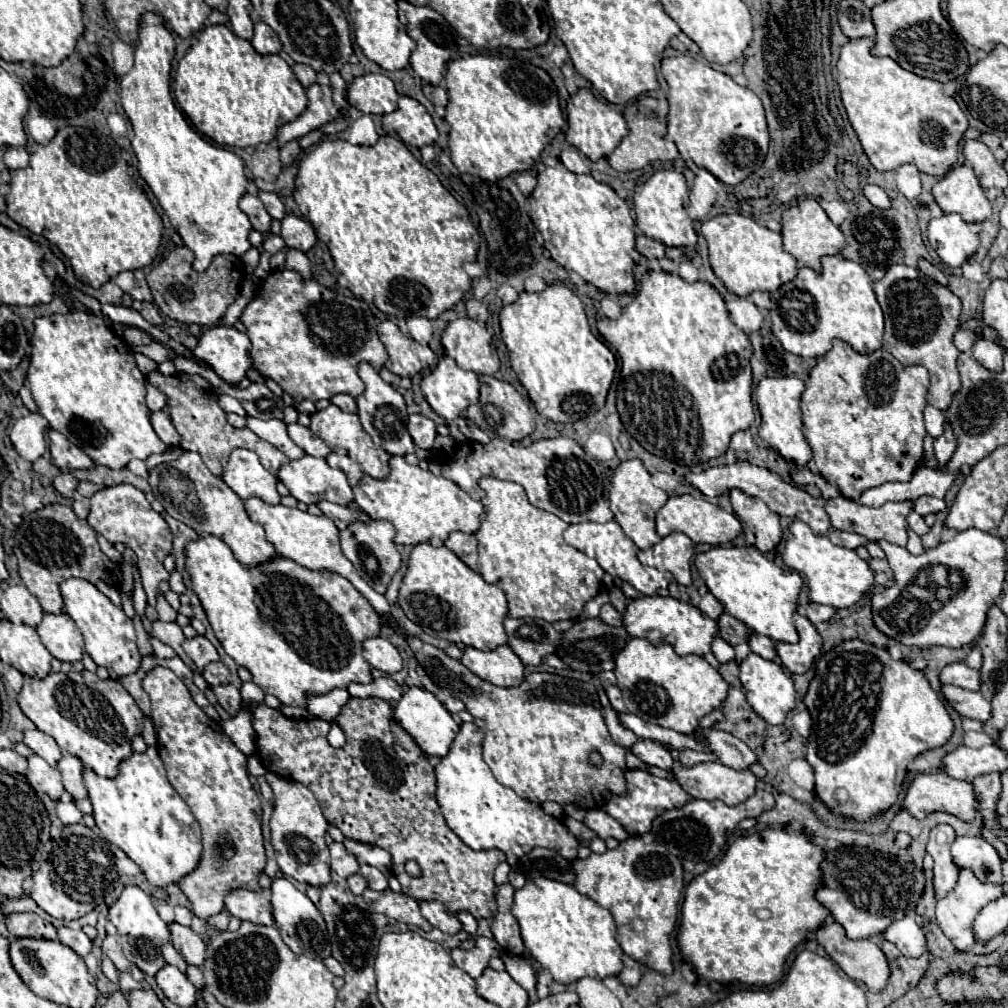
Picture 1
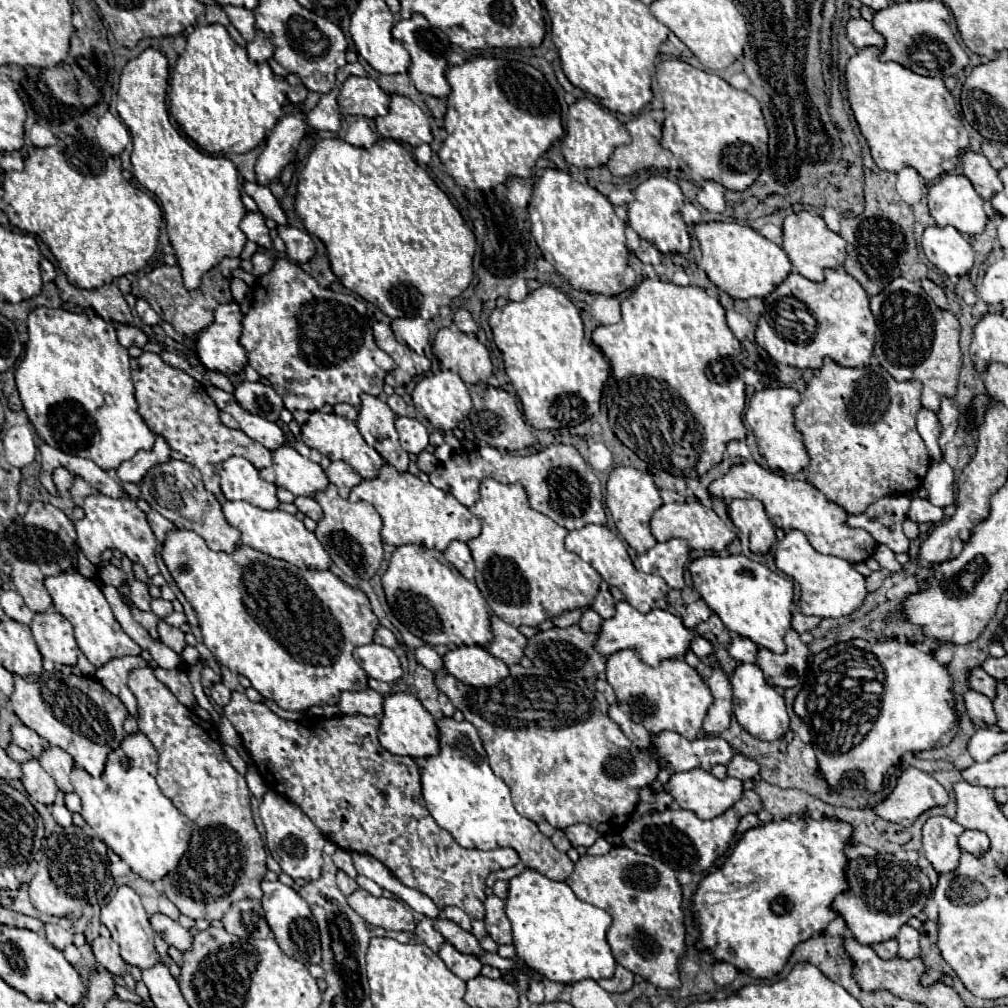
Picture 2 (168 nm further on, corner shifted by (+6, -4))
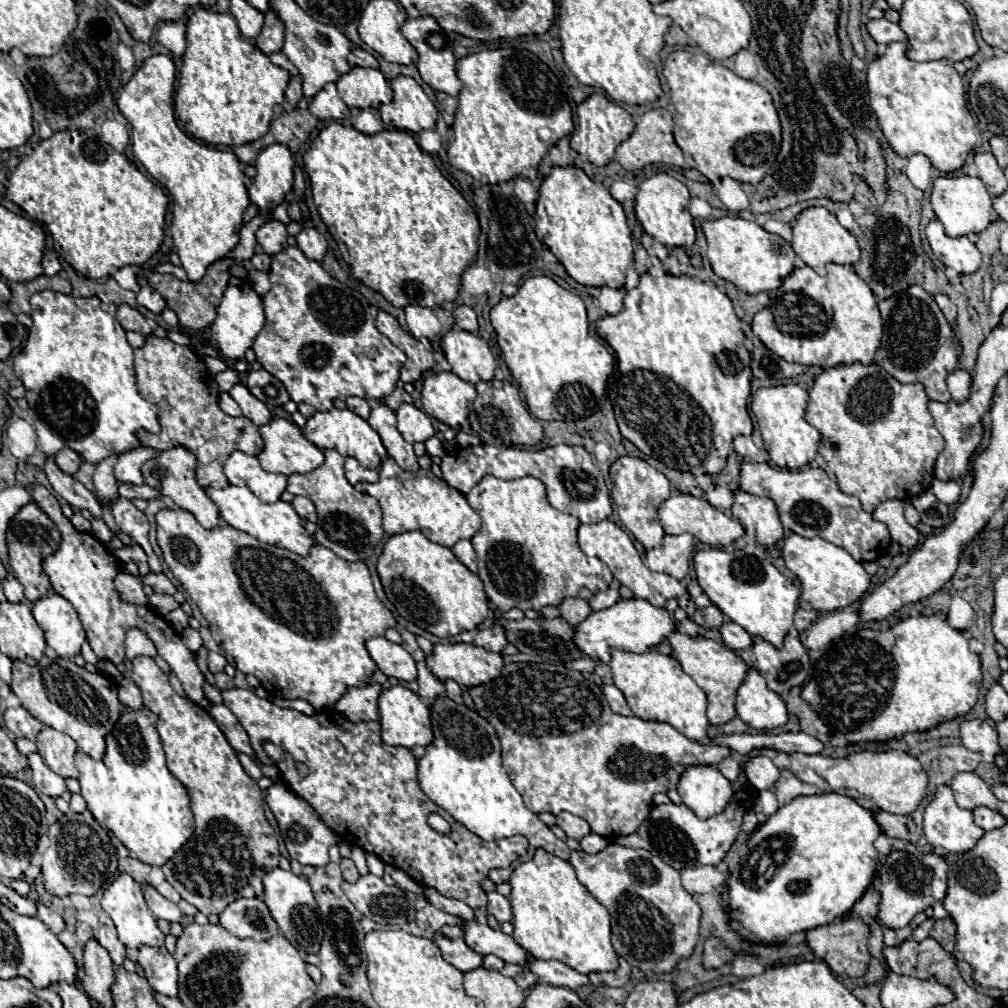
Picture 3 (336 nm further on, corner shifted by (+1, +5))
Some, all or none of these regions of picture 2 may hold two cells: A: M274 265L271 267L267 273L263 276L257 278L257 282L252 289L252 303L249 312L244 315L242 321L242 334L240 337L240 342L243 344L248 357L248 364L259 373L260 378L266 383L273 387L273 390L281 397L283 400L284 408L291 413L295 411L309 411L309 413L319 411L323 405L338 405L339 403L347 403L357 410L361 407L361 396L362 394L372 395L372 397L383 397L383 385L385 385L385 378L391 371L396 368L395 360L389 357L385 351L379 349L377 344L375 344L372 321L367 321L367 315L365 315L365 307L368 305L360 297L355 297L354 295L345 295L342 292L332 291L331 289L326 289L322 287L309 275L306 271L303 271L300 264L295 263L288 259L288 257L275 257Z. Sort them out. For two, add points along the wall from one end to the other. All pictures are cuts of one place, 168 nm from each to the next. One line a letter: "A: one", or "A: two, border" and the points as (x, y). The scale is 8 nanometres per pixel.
A: one

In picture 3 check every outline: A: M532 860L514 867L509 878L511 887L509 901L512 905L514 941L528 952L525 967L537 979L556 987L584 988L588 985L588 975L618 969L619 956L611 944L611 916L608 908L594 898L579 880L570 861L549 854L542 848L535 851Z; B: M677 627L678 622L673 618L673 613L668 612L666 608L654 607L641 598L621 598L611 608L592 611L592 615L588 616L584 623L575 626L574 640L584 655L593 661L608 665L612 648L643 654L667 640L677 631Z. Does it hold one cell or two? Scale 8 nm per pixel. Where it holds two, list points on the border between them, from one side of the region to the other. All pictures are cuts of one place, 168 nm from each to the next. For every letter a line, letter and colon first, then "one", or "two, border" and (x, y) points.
A: two, border (529, 957), (556, 959), (587, 975)
B: one

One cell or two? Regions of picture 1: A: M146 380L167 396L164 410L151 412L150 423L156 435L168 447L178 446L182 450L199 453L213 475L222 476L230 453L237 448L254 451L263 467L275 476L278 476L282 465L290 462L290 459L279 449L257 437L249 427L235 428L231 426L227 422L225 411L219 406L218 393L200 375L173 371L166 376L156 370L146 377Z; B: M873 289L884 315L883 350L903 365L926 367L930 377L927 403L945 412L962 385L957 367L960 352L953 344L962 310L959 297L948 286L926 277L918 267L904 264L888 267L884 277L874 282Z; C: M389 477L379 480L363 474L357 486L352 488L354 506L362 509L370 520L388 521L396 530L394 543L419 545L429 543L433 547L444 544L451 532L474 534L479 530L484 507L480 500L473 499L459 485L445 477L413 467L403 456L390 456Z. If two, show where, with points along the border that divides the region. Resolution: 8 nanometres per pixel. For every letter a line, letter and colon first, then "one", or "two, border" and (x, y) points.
A: two, border (163, 411), (168, 414), (174, 429), (179, 435), (178, 445)
B: one
C: one

